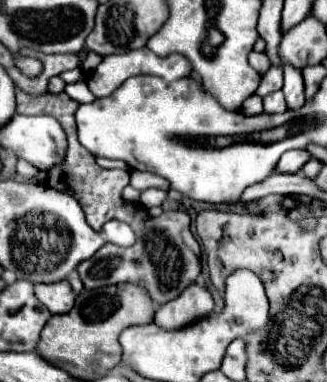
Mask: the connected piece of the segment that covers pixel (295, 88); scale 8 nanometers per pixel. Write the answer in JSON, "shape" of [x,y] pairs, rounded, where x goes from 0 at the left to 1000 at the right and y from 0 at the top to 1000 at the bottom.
{"shape":[[[869,173],[862,241],[875,251],[881,288],[911,288],[917,277],[930,277],[930,215],[924,215],[924,188],[911,178]]]}

